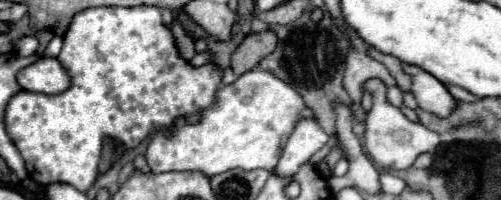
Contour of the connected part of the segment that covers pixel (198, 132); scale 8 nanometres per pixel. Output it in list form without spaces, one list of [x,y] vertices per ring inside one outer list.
[[[253,68],[241,74],[233,84],[221,86],[215,96],[209,108],[199,110],[197,122],[179,116],[173,120],[169,134],[153,134],[145,152],[151,172],[191,170],[211,178],[233,168],[273,170],[295,124],[307,118],[307,112],[311,112],[311,120],[315,120],[315,112],[305,104],[299,92],[261,68]]]

